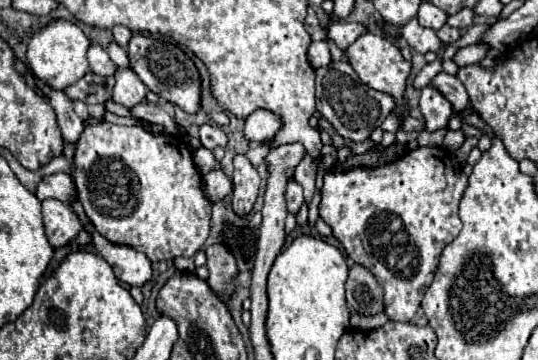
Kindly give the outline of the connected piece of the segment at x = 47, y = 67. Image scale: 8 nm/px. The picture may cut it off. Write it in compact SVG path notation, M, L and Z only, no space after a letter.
M56 18L50 24L42 26L40 32L36 32L30 42L28 42L28 52L26 52L26 62L30 70L44 80L48 86L56 90L64 90L66 86L74 84L88 72L88 60L86 52L90 48L90 42L86 34L74 24L64 18Z

